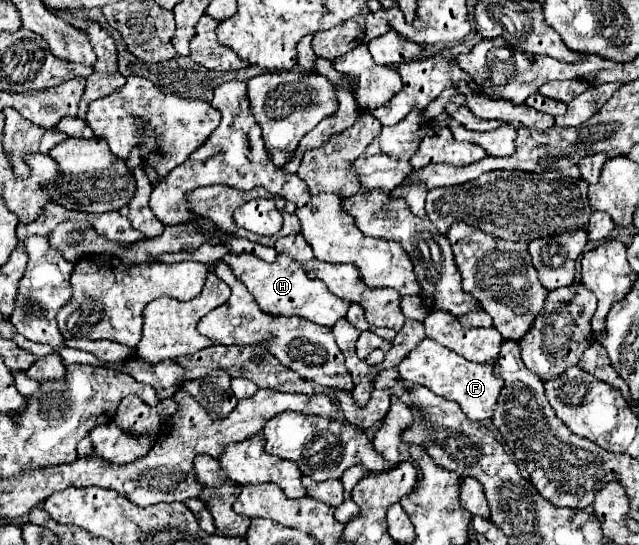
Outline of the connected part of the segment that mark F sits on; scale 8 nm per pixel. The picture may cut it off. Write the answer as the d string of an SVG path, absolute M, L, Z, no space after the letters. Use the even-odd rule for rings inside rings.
M423 339L401 363L399 373L405 381L423 385L431 389L435 395L445 397L449 401L455 401L461 405L463 413L473 421L485 421L493 417L495 403L499 397L499 391L503 387L503 379L493 375L495 363L471 363L463 359L461 355L455 355L453 351L447 351L447 347L439 347L433 339Z

